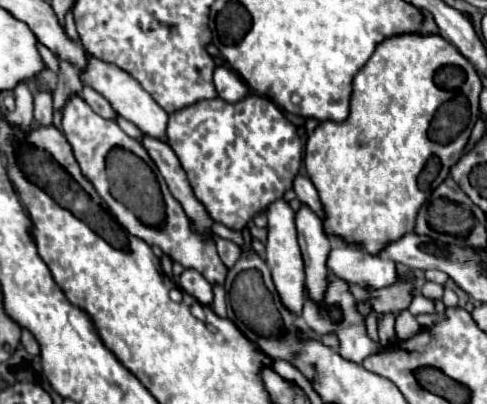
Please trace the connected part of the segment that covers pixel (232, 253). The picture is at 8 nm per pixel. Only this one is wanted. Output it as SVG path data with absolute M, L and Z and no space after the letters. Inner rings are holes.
M216 238L216 244L218 244L218 256L220 256L220 260L228 268L232 268L234 262L238 260L238 256L240 256L240 246L234 244L232 240L224 240L224 238Z

